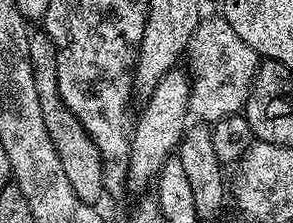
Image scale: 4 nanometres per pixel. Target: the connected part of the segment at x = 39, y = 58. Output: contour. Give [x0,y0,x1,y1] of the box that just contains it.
[29,32,105,204]

